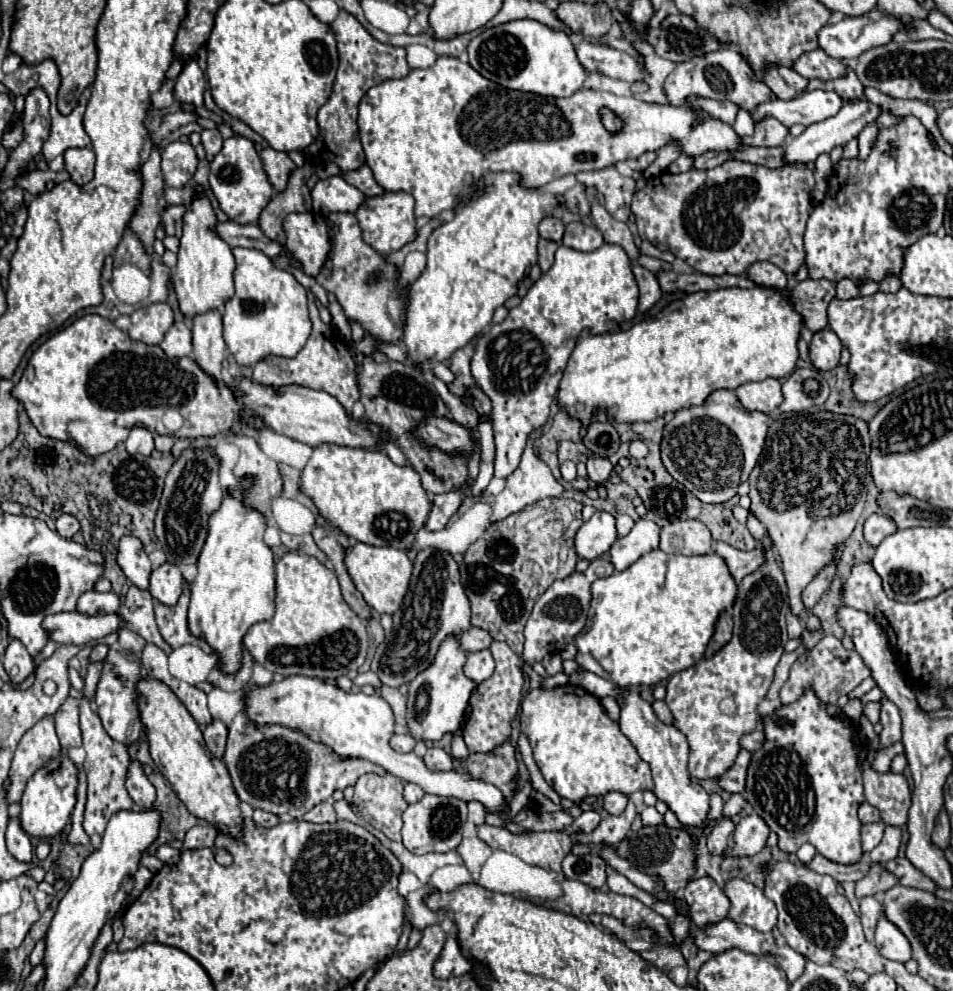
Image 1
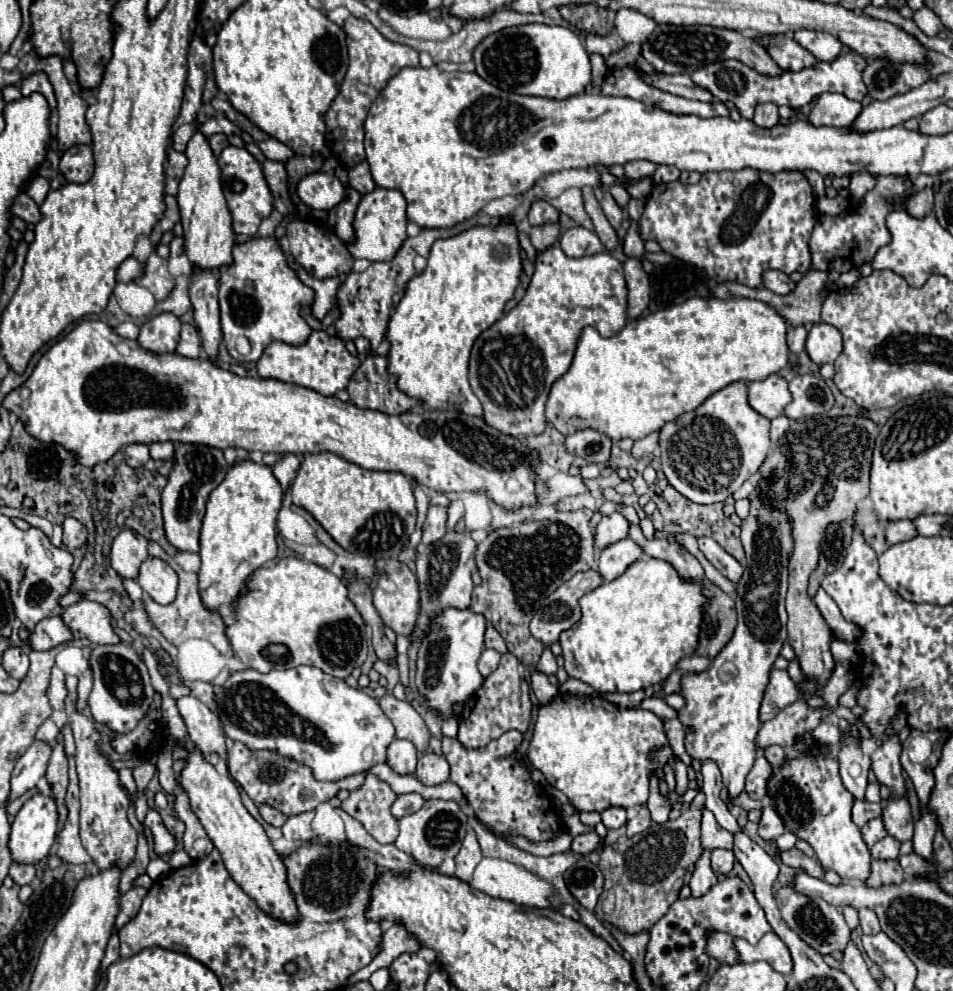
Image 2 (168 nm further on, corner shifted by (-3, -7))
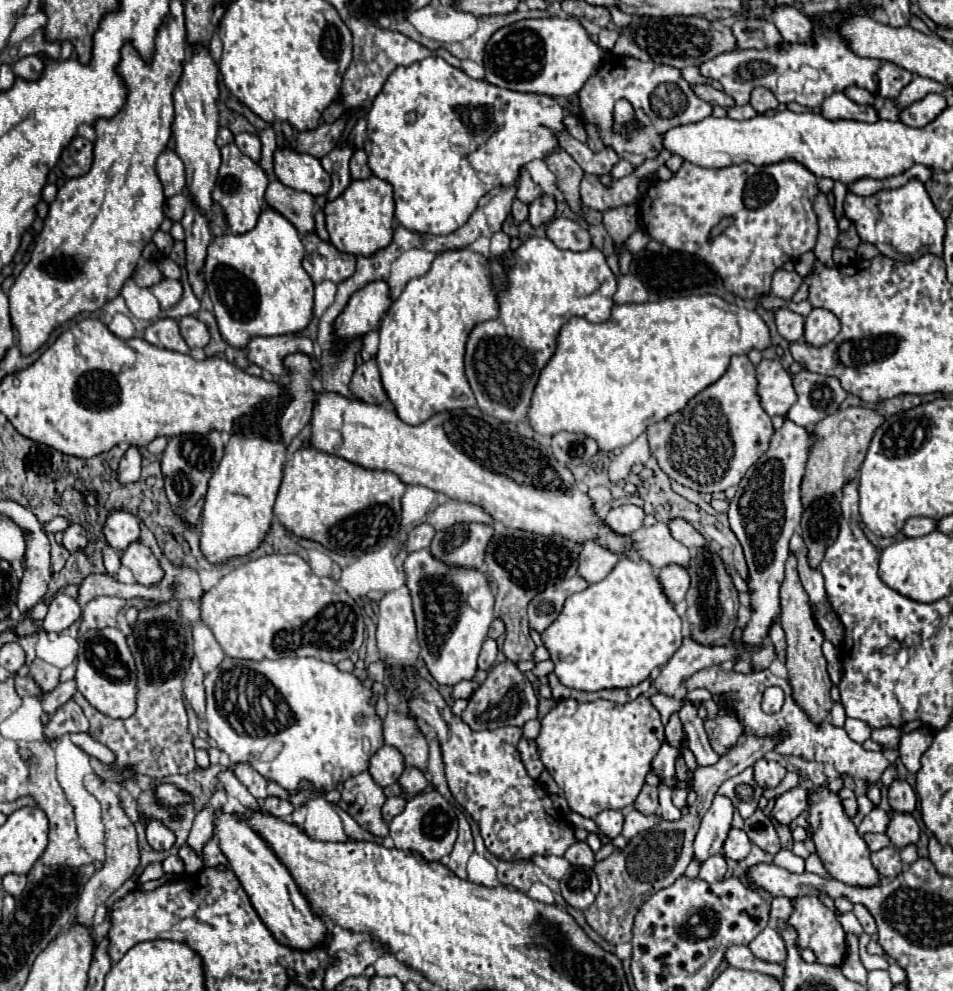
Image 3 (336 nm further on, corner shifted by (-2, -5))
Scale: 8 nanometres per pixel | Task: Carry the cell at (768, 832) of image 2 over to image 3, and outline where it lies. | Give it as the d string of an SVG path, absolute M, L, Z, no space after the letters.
M796 787L776 797L770 817L776 819L780 825L790 825L798 815L806 811L806 807L808 807L808 789Z

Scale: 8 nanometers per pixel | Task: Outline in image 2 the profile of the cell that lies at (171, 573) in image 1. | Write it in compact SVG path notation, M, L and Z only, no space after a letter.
M147 557L143 565L139 567L137 583L141 589L157 603L167 605L175 599L177 593L177 573L161 559L157 557Z

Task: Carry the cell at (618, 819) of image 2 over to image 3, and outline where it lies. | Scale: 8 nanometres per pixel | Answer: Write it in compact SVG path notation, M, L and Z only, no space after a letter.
M602 811L598 817L596 817L596 823L600 827L602 833L606 833L610 839L618 837L622 833L622 823L624 823L624 815L622 811Z

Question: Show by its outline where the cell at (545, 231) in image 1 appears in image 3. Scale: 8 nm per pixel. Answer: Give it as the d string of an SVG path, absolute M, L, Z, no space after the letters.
M522 169L520 171L520 179L518 179L518 195L516 195L522 203L530 205L532 201L536 201L538 197L542 197L542 189L530 179L528 171Z

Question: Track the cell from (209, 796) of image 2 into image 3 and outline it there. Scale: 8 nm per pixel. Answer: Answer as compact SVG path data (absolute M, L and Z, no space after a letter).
M222 809L216 811L214 835L218 837L220 851L228 859L228 867L234 871L238 881L242 883L252 907L264 921L264 925L272 931L272 935L294 949L306 951L314 947L314 943L322 943L322 935L326 935L324 921L312 911L306 897L300 893L290 871L282 865L276 857L272 847L256 833L244 819L236 817L234 813L226 813Z

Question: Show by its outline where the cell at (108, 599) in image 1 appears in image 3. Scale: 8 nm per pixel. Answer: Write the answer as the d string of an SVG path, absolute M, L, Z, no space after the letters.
M58 593L52 603L48 605L48 615L42 621L44 631L60 633L68 629L72 623L82 619L82 609L74 597L68 597L64 593Z

